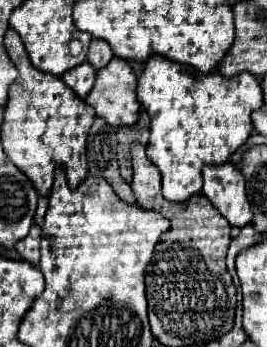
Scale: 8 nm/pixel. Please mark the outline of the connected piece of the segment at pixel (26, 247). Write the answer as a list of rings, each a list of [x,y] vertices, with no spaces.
[[[34,223],[30,233],[16,245],[16,251],[20,253],[20,257],[32,265],[38,265],[38,261],[40,261],[40,239],[42,239],[40,225]]]

